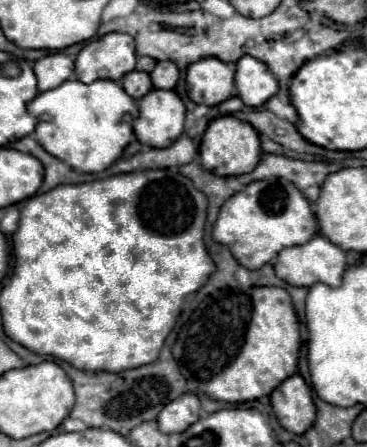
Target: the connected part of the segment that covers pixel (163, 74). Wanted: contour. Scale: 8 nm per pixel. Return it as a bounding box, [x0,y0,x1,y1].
[151,60,179,90]

